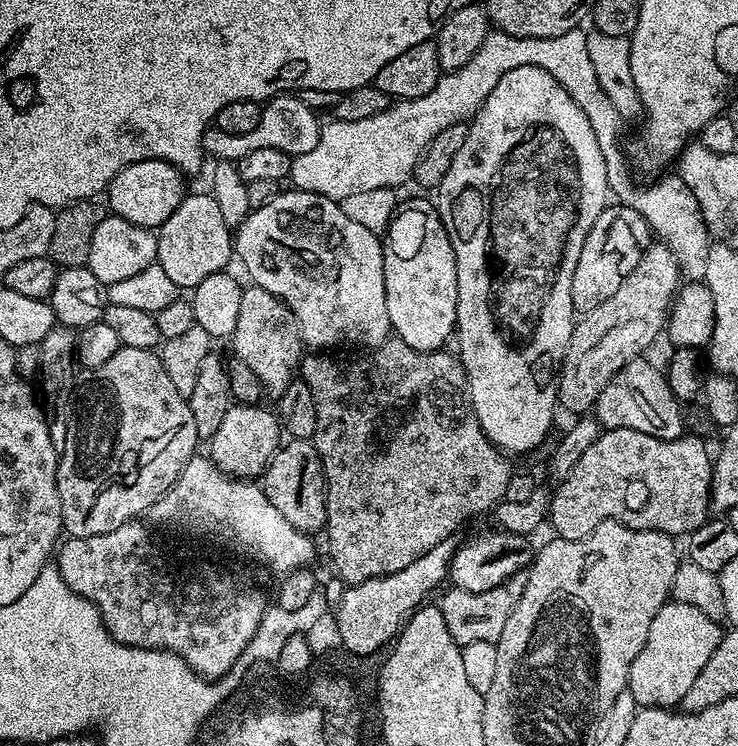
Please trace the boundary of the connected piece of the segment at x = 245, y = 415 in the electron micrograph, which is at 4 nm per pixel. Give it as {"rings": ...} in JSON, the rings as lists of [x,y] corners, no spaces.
{"rings":[[[233,403],[232,407],[228,409],[226,418],[222,418],[222,422],[218,426],[218,434],[212,436],[210,441],[210,447],[212,447],[210,459],[227,476],[233,478],[260,478],[263,477],[264,469],[272,461],[272,455],[276,453],[281,443],[282,425],[280,417],[275,411],[267,412],[264,406],[254,404]]]}

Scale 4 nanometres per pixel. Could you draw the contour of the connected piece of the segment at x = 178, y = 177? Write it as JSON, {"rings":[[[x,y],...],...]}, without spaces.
{"rings":[[[165,160],[134,162],[109,182],[107,211],[118,218],[126,218],[126,222],[134,222],[134,226],[158,230],[184,200],[184,180],[185,173]]]}

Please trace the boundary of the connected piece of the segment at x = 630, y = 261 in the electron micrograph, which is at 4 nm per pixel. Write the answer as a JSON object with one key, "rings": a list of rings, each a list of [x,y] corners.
{"rings":[[[619,202],[604,208],[598,214],[598,222],[590,226],[590,234],[586,234],[586,246],[582,246],[582,254],[578,254],[578,266],[574,266],[574,282],[570,285],[570,298],[574,310],[583,314],[602,306],[618,286],[638,266],[644,249],[650,243],[650,229],[646,218],[638,214],[638,210],[627,208]]]}

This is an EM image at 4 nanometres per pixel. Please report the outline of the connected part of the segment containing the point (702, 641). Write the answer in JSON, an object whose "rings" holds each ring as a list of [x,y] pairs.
{"rings":[[[669,599],[668,603],[662,606],[662,610],[654,614],[654,622],[650,622],[650,634],[646,634],[646,646],[638,650],[638,658],[634,658],[630,666],[626,691],[634,694],[640,708],[667,708],[679,705],[680,699],[687,694],[690,686],[694,686],[698,674],[702,674],[706,662],[710,662],[714,650],[718,650],[721,635],[721,621],[706,618],[706,614],[698,610],[698,606],[686,606],[686,602]]]}

